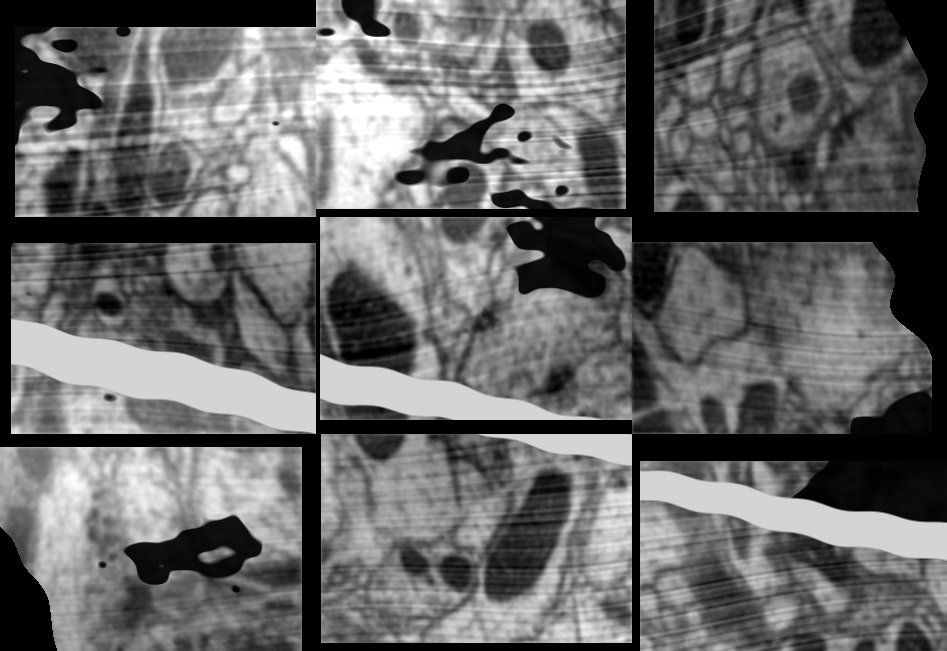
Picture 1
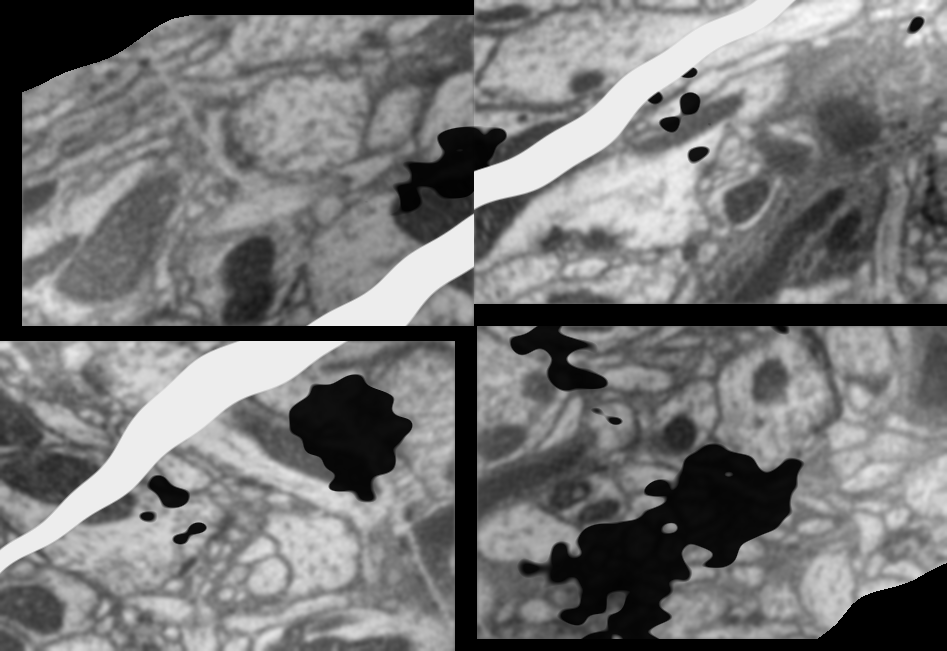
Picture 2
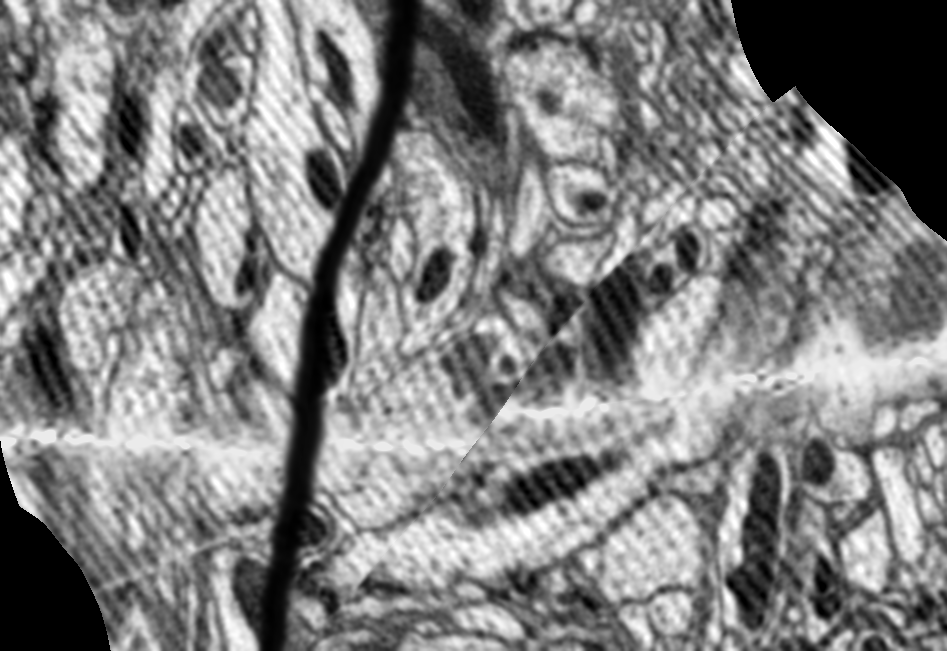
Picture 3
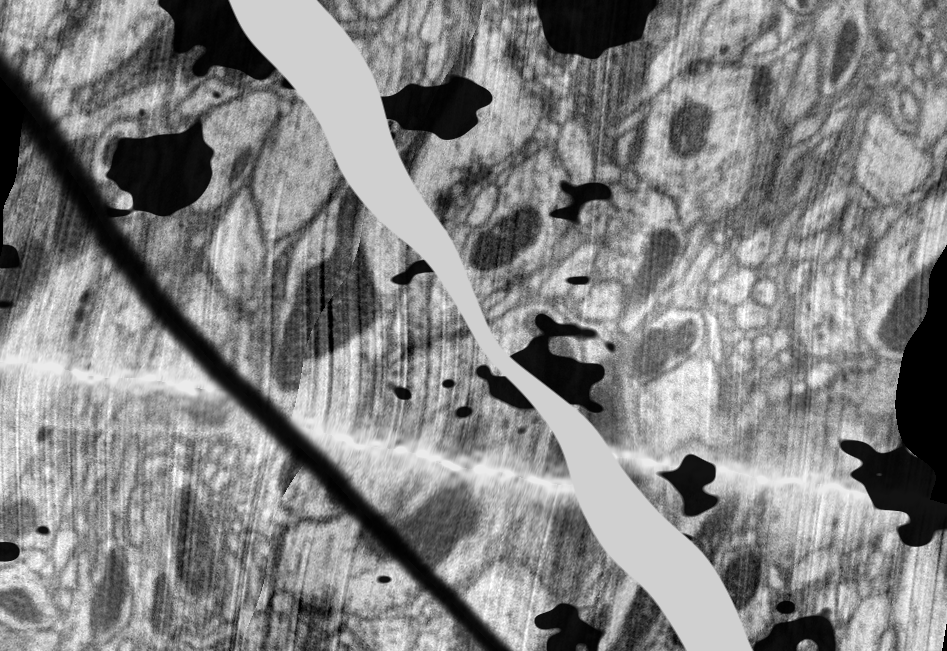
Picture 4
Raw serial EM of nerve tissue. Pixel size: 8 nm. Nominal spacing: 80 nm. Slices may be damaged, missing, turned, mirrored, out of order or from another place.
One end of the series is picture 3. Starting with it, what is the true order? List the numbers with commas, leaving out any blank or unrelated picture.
3, 2, 4, 1

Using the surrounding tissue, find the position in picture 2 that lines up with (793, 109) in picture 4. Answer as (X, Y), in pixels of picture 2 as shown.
(825, 465)

